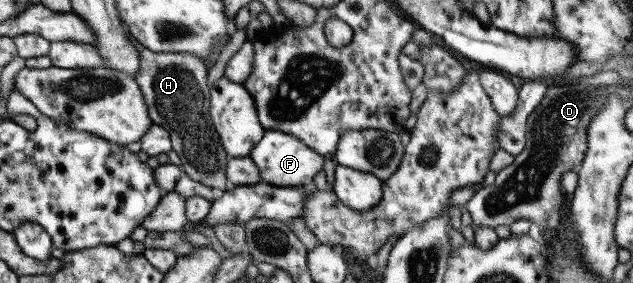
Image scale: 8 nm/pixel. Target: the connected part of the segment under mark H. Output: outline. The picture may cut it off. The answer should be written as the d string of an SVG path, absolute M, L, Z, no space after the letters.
M134 42L134 46L139 58L138 69L133 80L142 92L147 107L146 113L148 113L151 124L162 127L168 133L171 150L178 156L181 171L192 181L210 188L212 198L218 199L222 196L222 193L225 193L226 177L224 177L224 173L228 156L222 149L219 137L214 131L212 123L210 123L209 86L205 81L209 67L208 61L189 53L154 53L138 42Z

